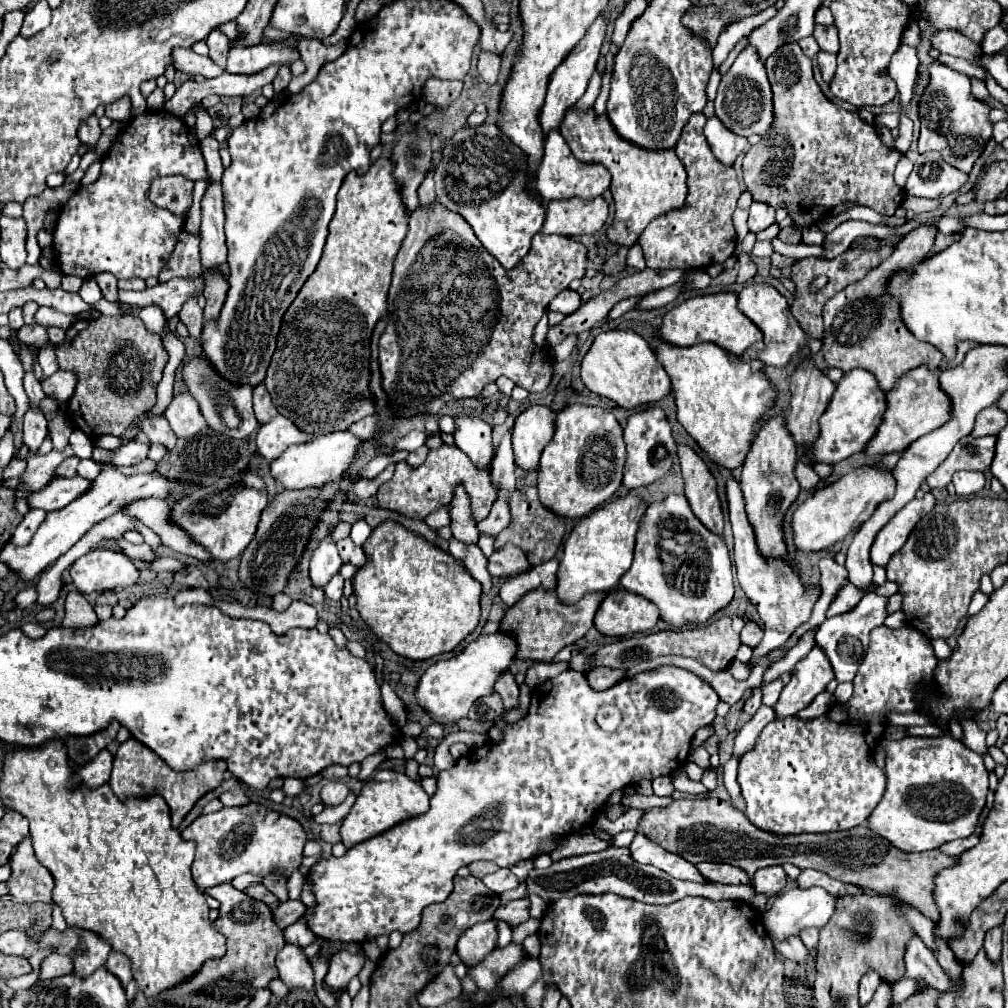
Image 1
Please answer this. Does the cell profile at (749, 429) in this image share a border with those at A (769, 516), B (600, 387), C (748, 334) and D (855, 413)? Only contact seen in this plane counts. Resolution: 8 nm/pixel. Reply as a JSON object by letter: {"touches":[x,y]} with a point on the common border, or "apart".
{"A":{"touches":[749,451]},"B":{"touches":[664,370]},"C":{"touches":[700,343]},"D":"apart"}

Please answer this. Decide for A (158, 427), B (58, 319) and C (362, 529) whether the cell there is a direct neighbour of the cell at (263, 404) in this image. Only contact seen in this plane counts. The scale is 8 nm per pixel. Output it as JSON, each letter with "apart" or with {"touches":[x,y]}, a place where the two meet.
{"A":"apart","B":"apart","C":"apart"}

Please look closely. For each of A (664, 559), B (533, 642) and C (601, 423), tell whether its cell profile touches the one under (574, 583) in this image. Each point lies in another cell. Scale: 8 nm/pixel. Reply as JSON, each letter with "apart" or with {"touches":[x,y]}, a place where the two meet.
{"A":{"touches":[634,546]},"B":{"touches":[578,599]},"C":{"touches":[597,508]}}

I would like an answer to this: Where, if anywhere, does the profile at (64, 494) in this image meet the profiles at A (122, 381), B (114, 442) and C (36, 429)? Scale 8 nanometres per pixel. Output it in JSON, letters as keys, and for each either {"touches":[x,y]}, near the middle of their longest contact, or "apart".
{"A":"apart","B":"apart","C":"apart"}

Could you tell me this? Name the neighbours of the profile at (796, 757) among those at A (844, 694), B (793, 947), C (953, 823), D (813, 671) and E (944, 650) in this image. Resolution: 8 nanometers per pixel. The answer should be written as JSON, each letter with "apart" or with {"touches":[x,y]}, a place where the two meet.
{"A":{"touches":[849,698]},"B":"apart","C":{"touches":[881,796]},"D":{"touches":[786,717]},"E":{"touches":[933,651]}}

